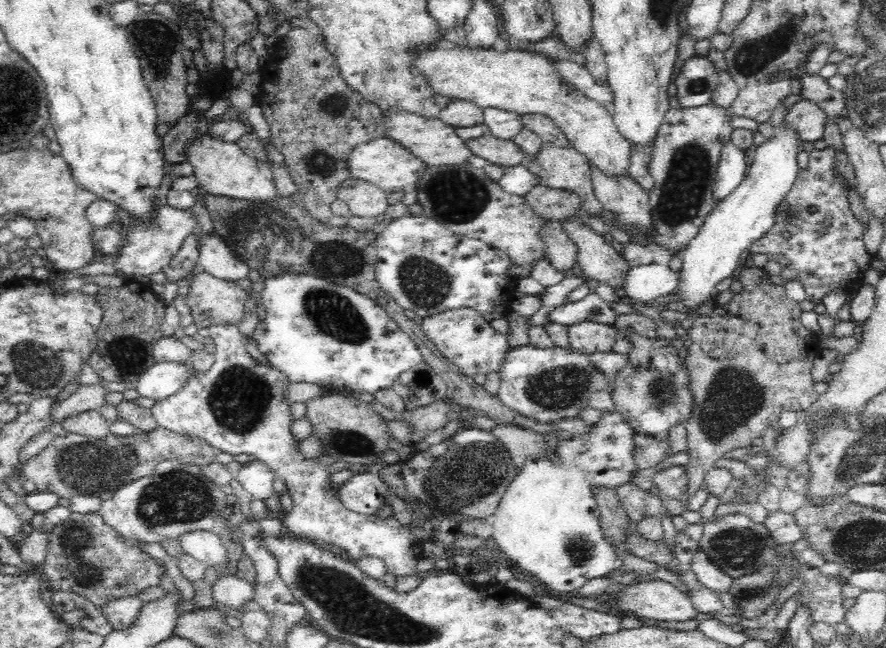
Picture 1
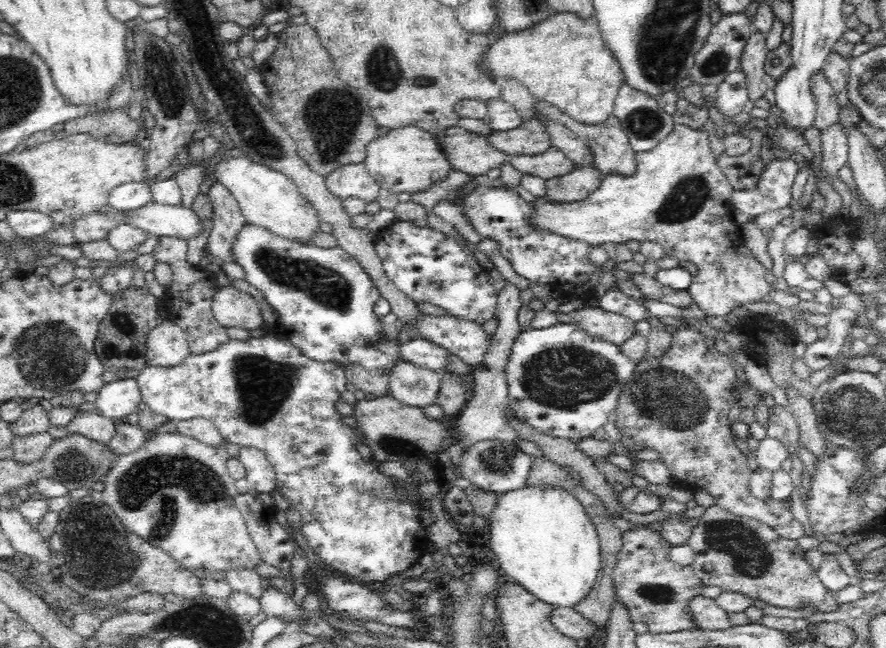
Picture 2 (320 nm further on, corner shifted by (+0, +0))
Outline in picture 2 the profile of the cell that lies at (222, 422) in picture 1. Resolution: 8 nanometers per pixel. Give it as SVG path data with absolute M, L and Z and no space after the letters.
M269 332L262 337L251 337L246 340L230 340L216 348L215 351L207 352L205 354L190 354L185 360L174 367L156 367L146 366L138 376L136 376L136 383L138 383L142 403L147 404L156 414L165 416L170 421L185 421L190 419L208 419L214 423L217 430L220 431L224 443L238 444L242 447L254 447L264 451L268 462L275 469L276 486L286 500L290 503L290 508L297 510L302 516L301 532L310 548L318 555L318 559L325 562L328 566L333 568L334 572L339 574L346 574L352 579L369 584L377 581L385 581L396 574L403 573L410 566L420 561L420 558L427 552L432 550L428 537L426 537L426 526L419 520L419 509L415 508L409 502L396 493L396 481L388 474L382 473L378 466L374 465L371 459L364 460L360 455L356 444L358 444L359 435L353 427L346 425L343 422L344 416L336 411L336 402L341 400L342 392L348 383L344 367L336 363L317 363L316 360L310 360L308 356L302 354L302 351L297 350L292 346L284 336L277 335L274 332Z

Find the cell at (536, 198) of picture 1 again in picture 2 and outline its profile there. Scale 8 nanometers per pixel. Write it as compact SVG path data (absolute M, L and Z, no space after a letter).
M575 165L575 170L567 175L548 179L546 195L558 203L570 203L584 200L591 195L602 182L596 167Z

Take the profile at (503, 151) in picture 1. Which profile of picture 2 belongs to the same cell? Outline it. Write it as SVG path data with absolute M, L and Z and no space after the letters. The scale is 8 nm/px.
M538 118L524 121L518 128L506 132L492 131L488 144L503 154L530 156L553 147L544 123Z

